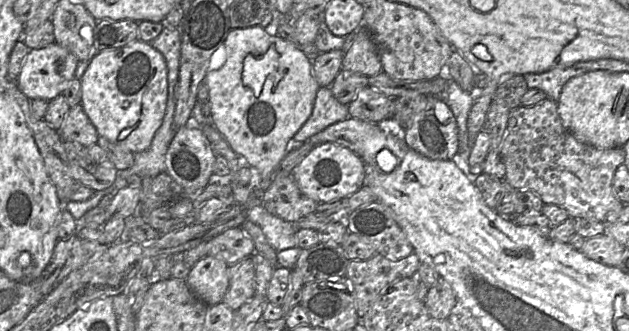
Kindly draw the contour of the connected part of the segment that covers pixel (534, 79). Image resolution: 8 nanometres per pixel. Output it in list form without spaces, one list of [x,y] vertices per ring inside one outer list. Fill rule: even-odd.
[[[559,67],[542,73],[527,73],[524,78],[529,89],[543,91],[548,99],[558,101],[564,85],[573,77],[586,73],[582,68]]]

